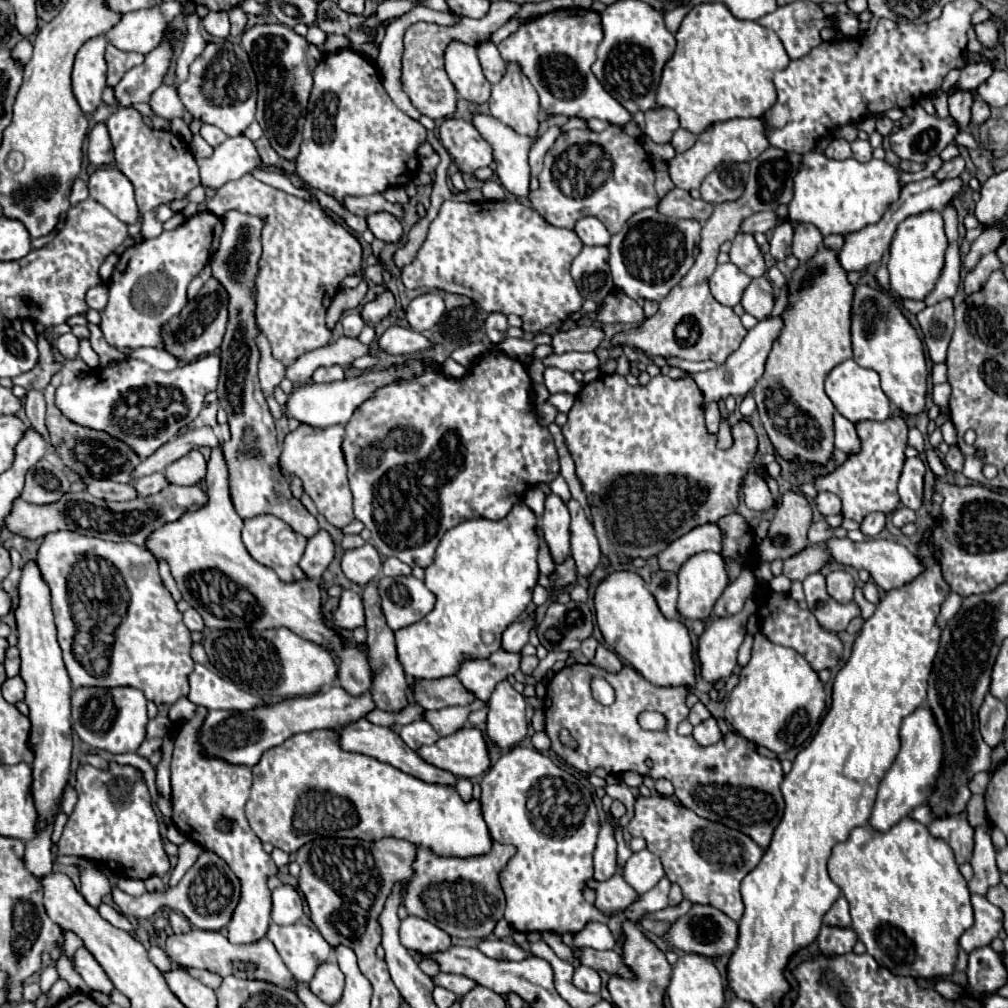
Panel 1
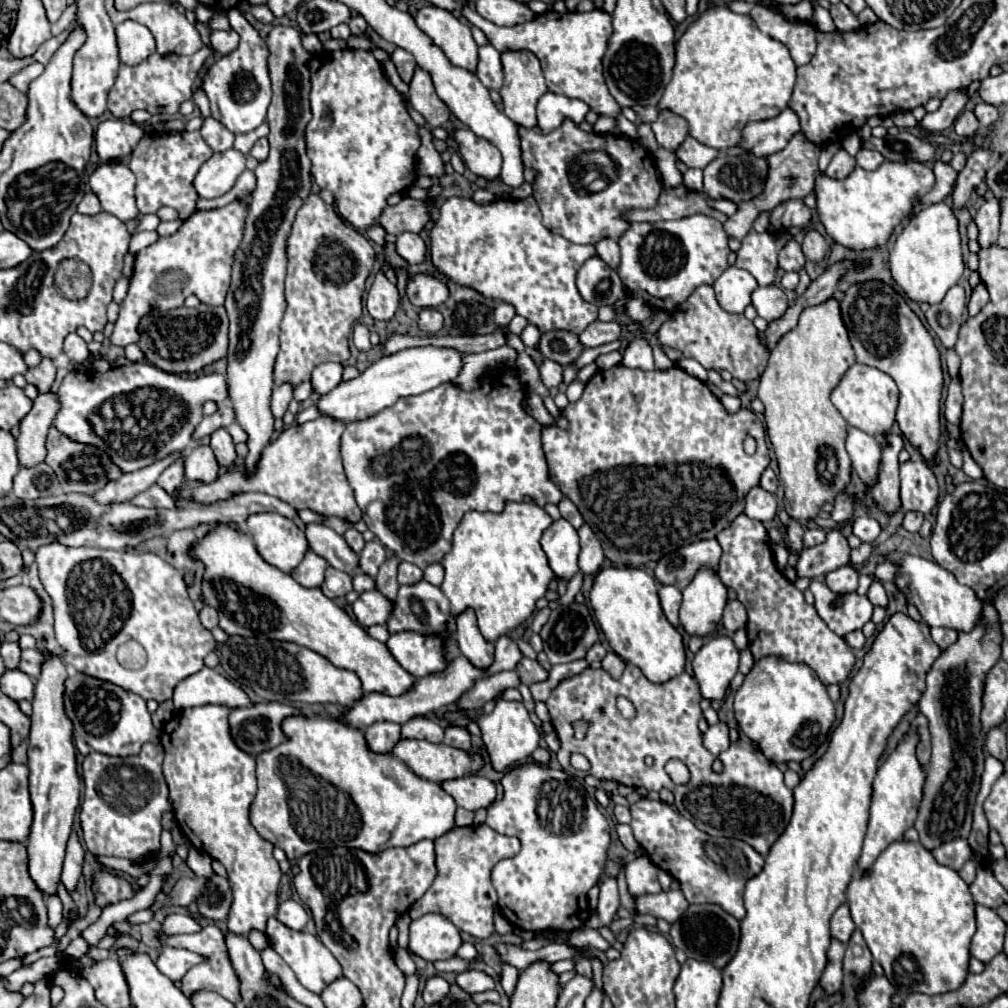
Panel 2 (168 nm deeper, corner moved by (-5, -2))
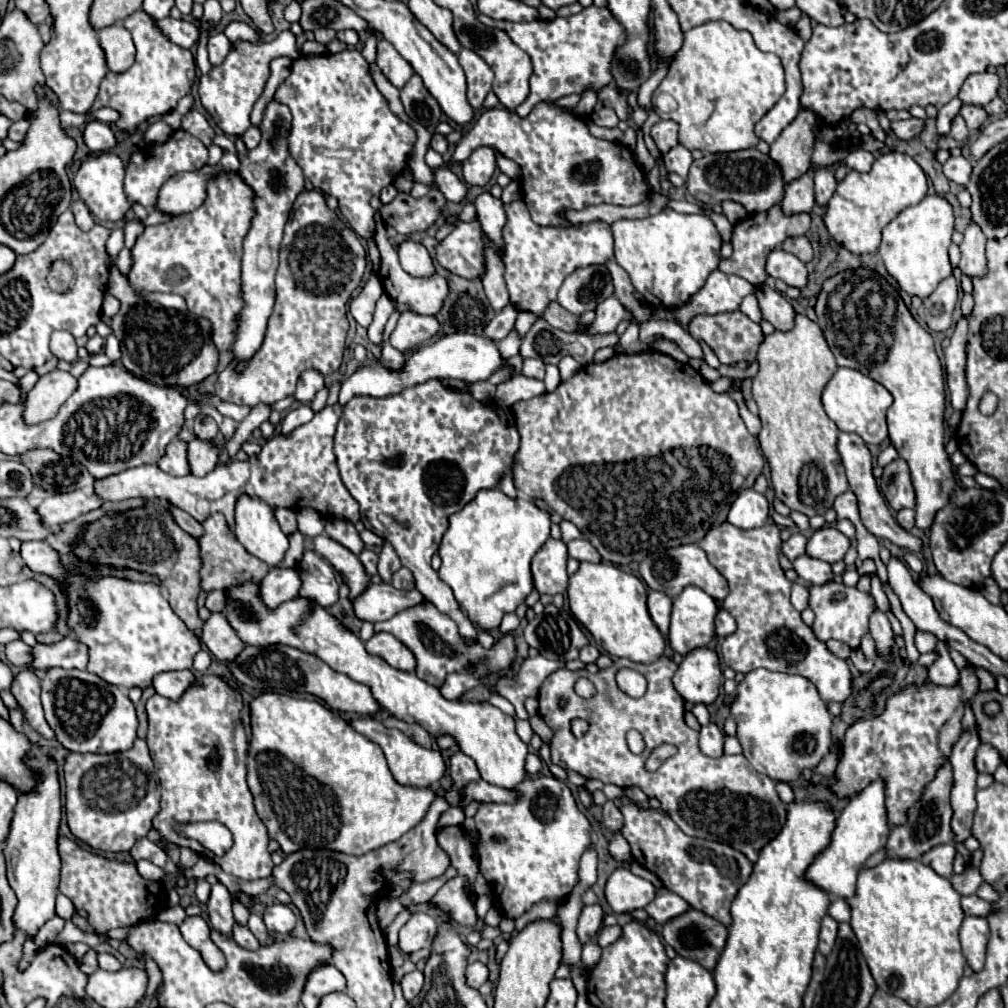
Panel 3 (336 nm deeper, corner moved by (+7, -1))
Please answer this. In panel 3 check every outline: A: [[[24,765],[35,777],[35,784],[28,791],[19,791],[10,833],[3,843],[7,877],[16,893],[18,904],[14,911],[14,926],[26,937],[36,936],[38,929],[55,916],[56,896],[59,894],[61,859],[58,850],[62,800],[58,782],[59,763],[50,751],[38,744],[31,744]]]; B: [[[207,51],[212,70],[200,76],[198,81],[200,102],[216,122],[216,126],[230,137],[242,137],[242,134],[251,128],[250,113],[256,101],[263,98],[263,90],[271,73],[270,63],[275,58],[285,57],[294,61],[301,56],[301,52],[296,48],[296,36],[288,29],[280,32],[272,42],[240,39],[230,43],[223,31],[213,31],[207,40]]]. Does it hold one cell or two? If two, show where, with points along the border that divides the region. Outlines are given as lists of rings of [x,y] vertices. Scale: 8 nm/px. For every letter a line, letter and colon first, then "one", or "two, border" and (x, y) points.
A: one
B: two, border (233, 43), (224, 59), (212, 67)

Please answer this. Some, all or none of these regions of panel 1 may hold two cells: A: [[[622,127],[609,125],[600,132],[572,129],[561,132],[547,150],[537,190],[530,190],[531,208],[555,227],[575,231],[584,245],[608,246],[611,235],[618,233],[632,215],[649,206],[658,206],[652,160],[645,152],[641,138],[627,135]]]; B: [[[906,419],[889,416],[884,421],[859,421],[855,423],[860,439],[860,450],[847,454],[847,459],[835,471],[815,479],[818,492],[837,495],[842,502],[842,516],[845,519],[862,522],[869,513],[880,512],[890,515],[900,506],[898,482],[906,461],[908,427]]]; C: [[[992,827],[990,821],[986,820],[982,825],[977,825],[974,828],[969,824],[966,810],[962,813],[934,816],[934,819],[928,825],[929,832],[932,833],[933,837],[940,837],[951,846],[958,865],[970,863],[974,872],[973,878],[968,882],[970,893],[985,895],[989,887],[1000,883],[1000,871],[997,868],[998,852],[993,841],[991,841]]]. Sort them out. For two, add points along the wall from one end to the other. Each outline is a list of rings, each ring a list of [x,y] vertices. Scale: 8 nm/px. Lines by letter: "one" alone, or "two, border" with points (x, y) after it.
A: two, border (574, 229), (574, 223), (581, 216), (591, 215), (606, 228), (610, 235)
B: one
C: two, border (974, 828), (973, 845), (970, 862)

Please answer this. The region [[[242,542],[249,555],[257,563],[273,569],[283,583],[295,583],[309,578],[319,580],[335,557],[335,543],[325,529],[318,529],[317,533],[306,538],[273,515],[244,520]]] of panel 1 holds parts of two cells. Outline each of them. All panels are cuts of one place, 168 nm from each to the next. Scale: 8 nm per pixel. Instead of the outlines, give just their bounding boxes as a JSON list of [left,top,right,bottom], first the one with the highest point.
[[242,515,309,583],[299,529,335,580]]

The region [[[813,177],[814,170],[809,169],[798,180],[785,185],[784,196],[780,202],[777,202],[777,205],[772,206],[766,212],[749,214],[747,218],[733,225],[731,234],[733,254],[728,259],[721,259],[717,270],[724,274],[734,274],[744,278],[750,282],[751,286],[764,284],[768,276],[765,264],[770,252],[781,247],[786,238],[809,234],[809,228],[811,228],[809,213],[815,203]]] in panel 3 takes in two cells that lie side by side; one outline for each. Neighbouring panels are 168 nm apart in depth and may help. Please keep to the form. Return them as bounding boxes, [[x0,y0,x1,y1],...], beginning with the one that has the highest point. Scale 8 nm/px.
[[777,169,815,216],[717,205,811,286]]

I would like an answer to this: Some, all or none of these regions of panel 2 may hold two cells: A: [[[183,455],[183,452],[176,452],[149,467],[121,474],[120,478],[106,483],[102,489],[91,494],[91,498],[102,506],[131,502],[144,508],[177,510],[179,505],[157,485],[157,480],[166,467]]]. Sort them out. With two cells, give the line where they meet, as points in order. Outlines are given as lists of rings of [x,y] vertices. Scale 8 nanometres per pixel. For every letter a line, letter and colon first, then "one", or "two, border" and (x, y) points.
A: two, border (156, 484), (138, 494), (131, 502)

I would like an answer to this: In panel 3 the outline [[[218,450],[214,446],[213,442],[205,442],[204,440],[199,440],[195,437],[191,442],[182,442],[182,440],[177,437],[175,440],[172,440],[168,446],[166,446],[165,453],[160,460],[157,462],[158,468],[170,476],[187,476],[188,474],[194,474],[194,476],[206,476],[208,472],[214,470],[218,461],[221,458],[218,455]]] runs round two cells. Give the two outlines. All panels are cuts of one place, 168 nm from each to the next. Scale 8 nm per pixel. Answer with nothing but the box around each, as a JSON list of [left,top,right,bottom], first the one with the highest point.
[[157,437,190,476],[187,437,221,476]]

